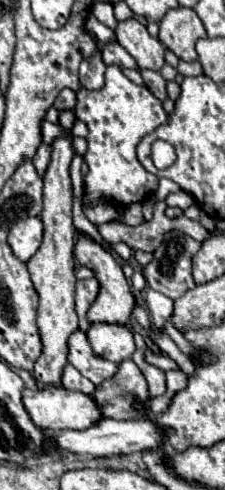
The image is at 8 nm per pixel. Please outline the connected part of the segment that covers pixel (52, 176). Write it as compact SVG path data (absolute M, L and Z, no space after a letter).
M70 110L60 112L60 126L66 130L66 136L52 142L52 160L44 174L44 210L42 210L44 242L38 248L38 252L28 260L28 272L40 296L38 328L44 340L44 352L34 366L34 376L44 384L60 384L60 372L66 364L66 356L64 356L66 340L78 328L78 320L74 312L74 284L77 279L74 275L74 254L72 254L76 228L72 224L72 184L68 174L68 166L74 156L72 134L70 134L74 120L76 120L74 112Z

